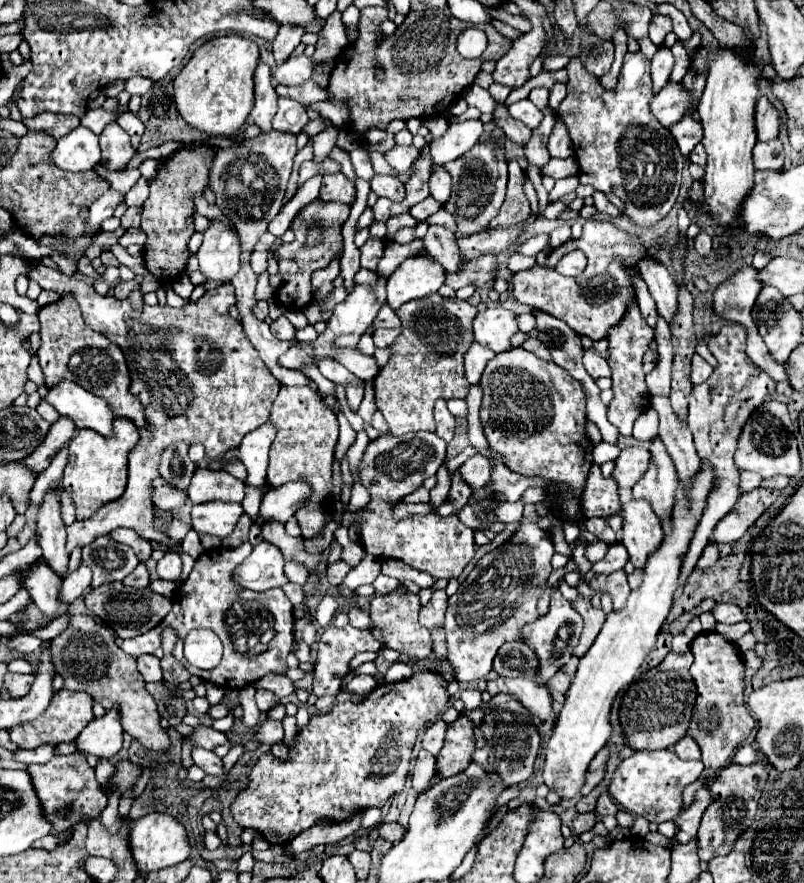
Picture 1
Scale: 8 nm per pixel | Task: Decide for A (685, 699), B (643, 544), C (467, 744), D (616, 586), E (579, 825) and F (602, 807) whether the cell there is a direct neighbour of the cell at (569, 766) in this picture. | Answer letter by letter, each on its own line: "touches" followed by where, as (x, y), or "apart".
A: touches (633, 682)
B: touches (657, 546)
C: apart
D: touches (625, 602)
E: apart
F: apart

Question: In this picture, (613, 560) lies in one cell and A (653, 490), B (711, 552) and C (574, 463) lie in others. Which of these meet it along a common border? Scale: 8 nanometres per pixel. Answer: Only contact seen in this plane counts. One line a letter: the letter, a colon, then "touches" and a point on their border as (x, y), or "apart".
A: apart
B: apart
C: apart

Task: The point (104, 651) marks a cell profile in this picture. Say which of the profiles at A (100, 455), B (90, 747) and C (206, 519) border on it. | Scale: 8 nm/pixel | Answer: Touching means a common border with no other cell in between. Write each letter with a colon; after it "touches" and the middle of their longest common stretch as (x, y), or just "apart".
A: apart
B: touches (118, 717)
C: apart

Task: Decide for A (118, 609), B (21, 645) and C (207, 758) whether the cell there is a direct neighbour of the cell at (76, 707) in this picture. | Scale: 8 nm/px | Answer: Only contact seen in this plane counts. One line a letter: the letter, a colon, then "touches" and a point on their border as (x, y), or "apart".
A: apart
B: apart
C: apart

